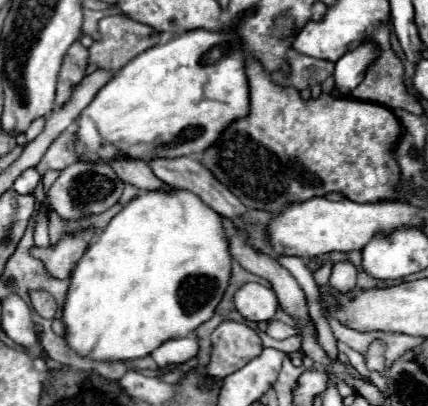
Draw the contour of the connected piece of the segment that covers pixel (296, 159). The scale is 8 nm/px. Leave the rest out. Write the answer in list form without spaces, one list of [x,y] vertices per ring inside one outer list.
[[[248,60],[248,80],[250,80],[250,114],[244,120],[238,120],[234,124],[230,124],[226,128],[226,132],[222,134],[222,138],[218,138],[218,142],[214,146],[210,146],[210,150],[204,152],[204,160],[202,164],[248,208],[252,210],[266,210],[272,214],[282,212],[284,208],[288,208],[288,204],[296,204],[296,202],[304,202],[310,200],[314,196],[326,196],[328,192],[340,192],[346,198],[354,198],[356,202],[378,202],[378,200],[402,200],[404,198],[404,180],[402,180],[402,172],[398,162],[392,156],[392,148],[396,146],[396,142],[402,136],[402,124],[400,120],[394,116],[392,110],[388,110],[386,106],[374,106],[372,102],[358,102],[354,98],[332,98],[330,94],[320,94],[318,100],[310,100],[304,102],[300,98],[300,94],[294,88],[280,88],[276,86],[268,74],[262,70],[260,62]]]

